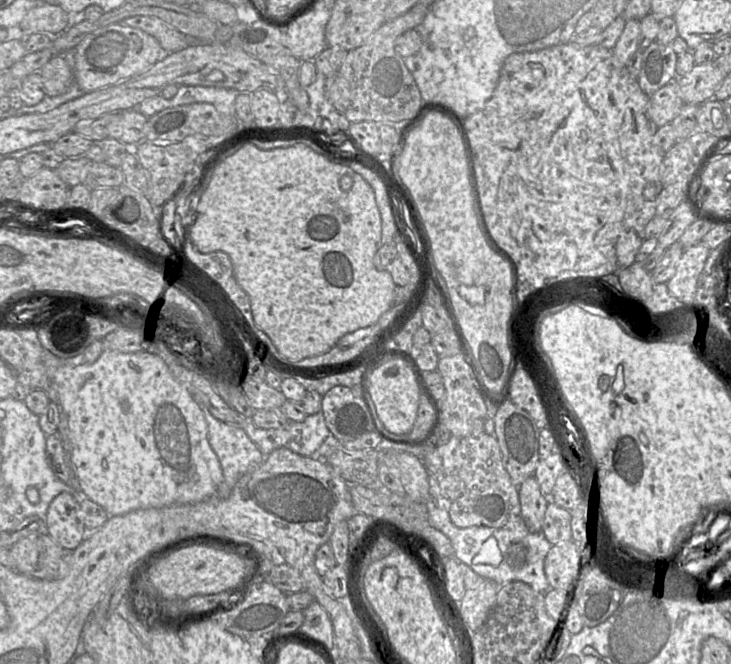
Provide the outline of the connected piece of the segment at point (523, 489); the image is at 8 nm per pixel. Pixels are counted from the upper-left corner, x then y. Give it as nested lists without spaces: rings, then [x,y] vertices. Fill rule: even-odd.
[[[534,476],[527,478],[518,489],[520,515],[530,532],[541,532],[547,505],[552,502],[551,498],[542,494]]]

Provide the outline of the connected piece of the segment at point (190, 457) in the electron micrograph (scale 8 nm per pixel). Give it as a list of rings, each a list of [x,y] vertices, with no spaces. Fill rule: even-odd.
[[[106,350],[91,365],[62,368],[55,375],[52,383],[52,402],[57,402],[60,407],[58,434],[70,454],[81,492],[103,507],[109,516],[123,515],[138,509],[195,503],[210,498],[216,493],[222,480],[222,470],[219,459],[208,441],[208,425],[204,413],[188,391],[172,377],[158,355]]]

